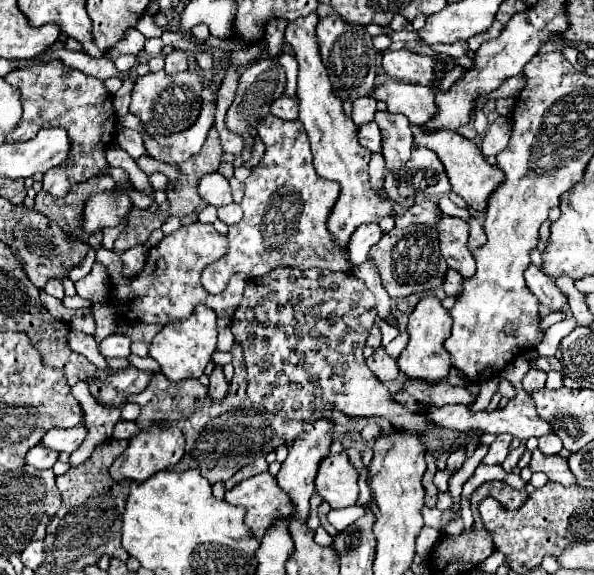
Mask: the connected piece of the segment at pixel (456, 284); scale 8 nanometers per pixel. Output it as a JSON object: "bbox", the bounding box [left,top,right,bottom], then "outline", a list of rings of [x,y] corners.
{"bbox":[442,268,462,296],"outline":[[[448,268],[448,274],[444,274],[444,282],[442,282],[444,292],[448,296],[458,296],[458,292],[460,292],[460,280],[462,280],[462,276],[456,274],[456,270]]]}

